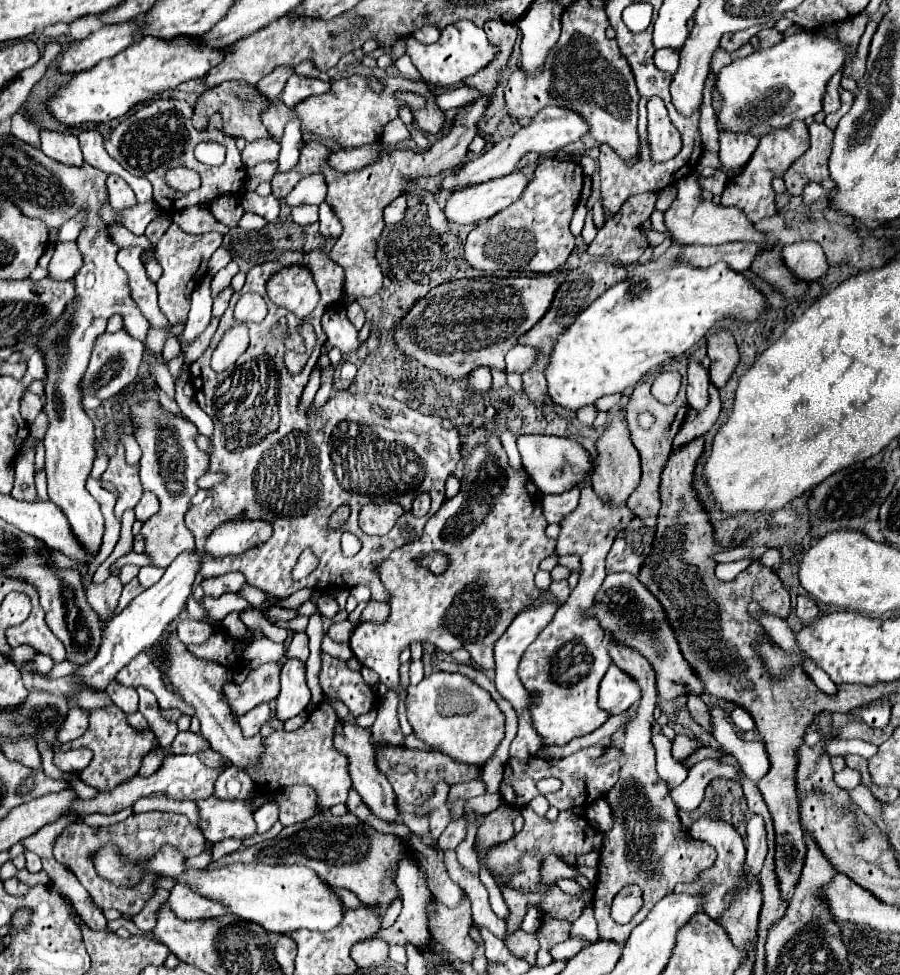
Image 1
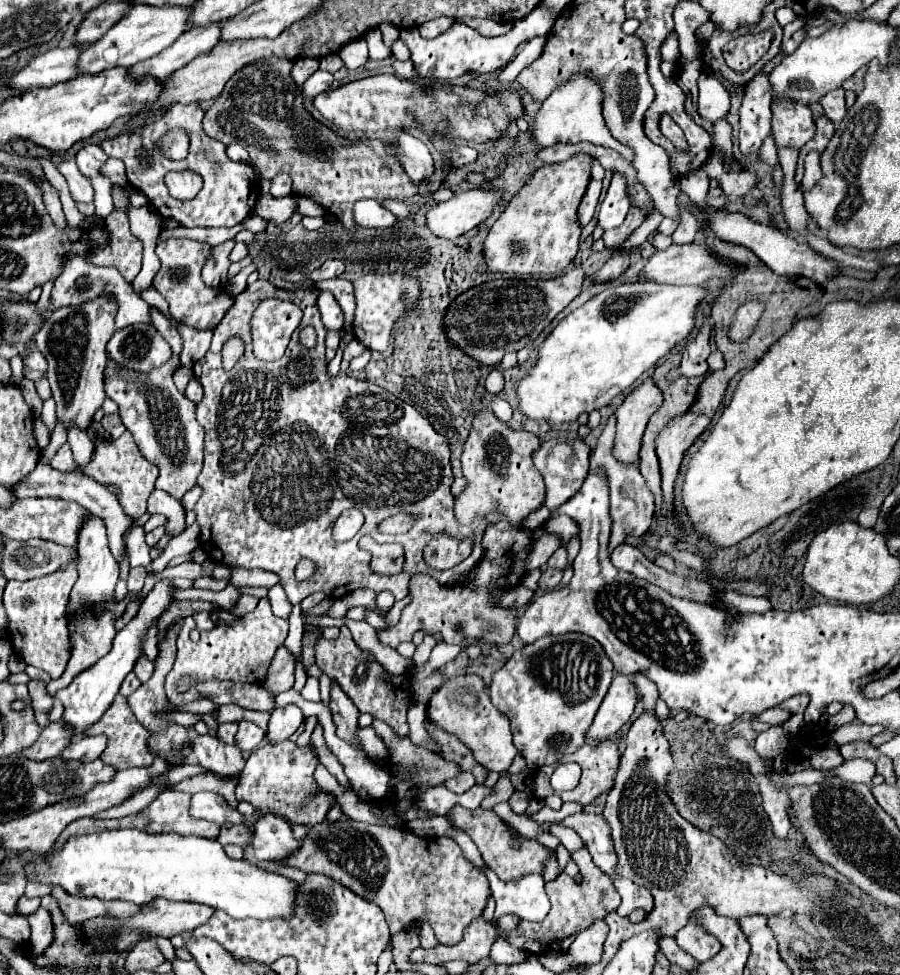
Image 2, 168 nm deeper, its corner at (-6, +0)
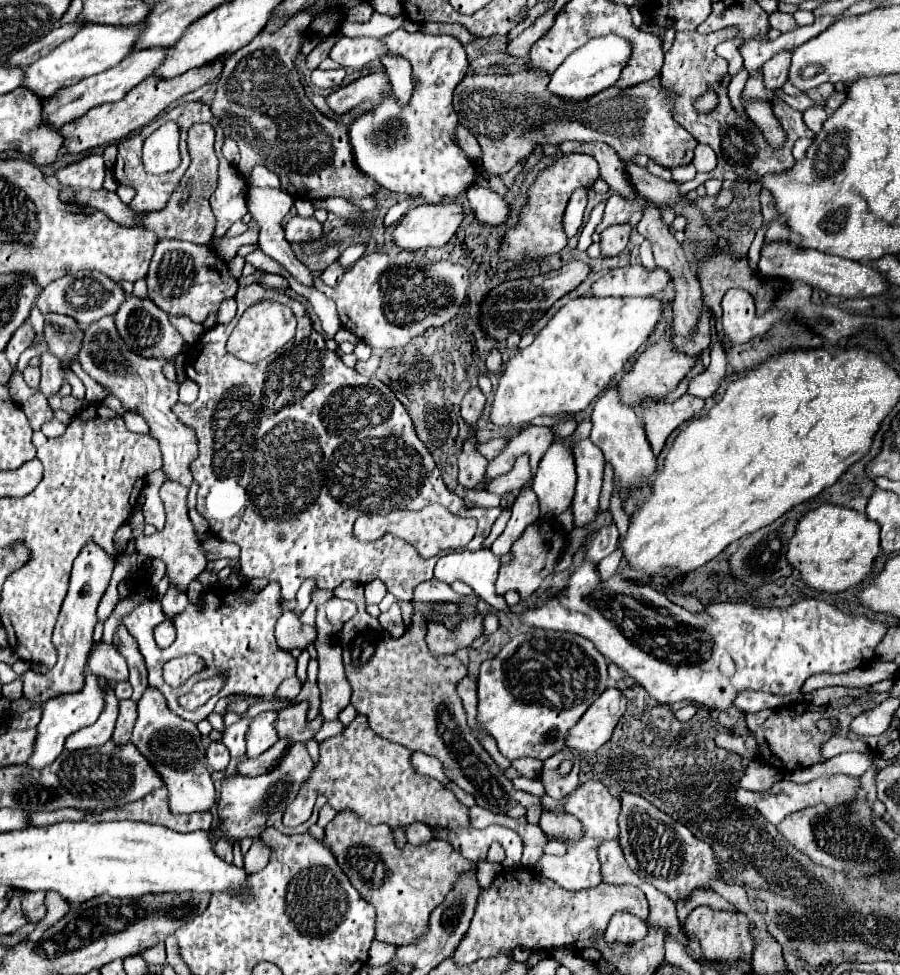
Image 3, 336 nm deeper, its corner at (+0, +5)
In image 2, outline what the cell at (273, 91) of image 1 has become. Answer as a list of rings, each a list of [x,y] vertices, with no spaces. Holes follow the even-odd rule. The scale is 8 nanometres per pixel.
[[[298,58],[292,70],[292,80],[300,86],[300,82],[306,82],[310,74],[314,74],[320,66],[320,60],[316,58]]]

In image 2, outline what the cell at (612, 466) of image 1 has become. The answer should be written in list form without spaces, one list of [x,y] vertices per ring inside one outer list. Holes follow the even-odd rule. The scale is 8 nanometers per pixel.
[[[646,378],[638,388],[634,388],[624,402],[618,406],[618,432],[614,454],[622,462],[638,462],[640,440],[648,418],[662,406],[662,390],[656,382]]]

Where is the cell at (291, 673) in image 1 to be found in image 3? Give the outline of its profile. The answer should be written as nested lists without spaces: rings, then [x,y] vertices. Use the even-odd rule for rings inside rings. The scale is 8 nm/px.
[[[264,711],[252,719],[250,731],[246,735],[246,747],[248,747],[246,755],[248,757],[258,757],[260,753],[270,749],[278,741],[276,719],[278,719],[278,713],[274,711]]]

